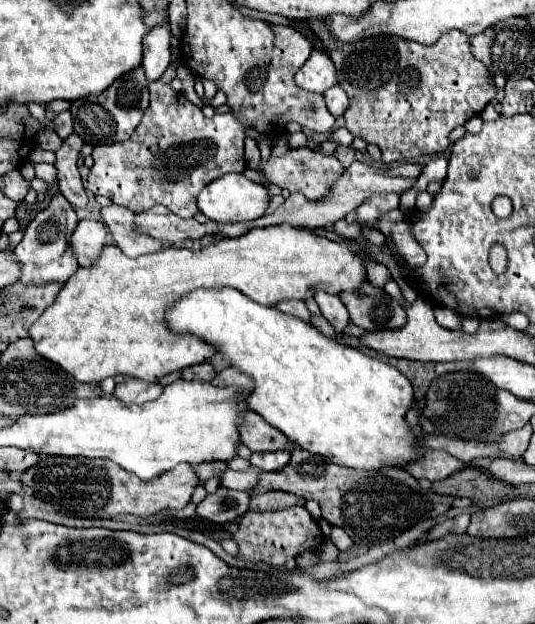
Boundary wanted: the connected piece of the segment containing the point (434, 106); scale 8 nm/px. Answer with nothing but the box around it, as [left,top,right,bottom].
[308,18,496,164]

